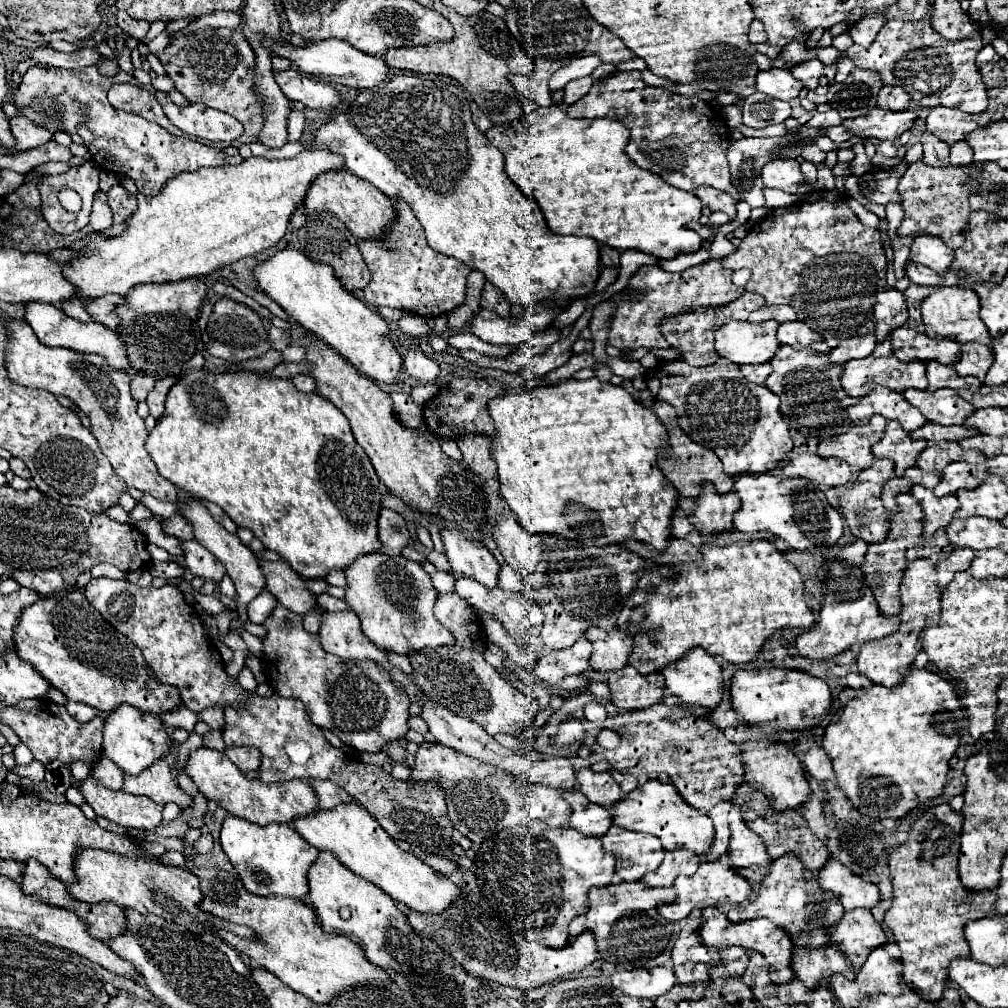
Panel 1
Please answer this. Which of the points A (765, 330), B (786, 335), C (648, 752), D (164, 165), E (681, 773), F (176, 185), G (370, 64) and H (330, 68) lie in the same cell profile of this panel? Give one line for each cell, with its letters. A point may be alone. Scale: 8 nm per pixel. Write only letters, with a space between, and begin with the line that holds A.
A
B
C E
D
F
G H

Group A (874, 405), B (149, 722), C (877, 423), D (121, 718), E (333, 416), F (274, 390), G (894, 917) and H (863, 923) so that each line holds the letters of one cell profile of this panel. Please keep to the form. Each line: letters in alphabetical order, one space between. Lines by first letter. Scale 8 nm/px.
A
B D
C
E F
G
H

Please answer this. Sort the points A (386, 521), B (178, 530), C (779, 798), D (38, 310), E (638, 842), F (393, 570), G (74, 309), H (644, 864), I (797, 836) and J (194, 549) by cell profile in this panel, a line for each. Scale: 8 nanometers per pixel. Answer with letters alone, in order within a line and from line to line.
A
B
C
D
E H
F
G
I
J

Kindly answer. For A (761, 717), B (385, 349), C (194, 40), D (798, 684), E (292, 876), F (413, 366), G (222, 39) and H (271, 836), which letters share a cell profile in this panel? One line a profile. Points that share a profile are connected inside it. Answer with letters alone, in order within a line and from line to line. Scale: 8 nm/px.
A D
B
C G
E H
F

